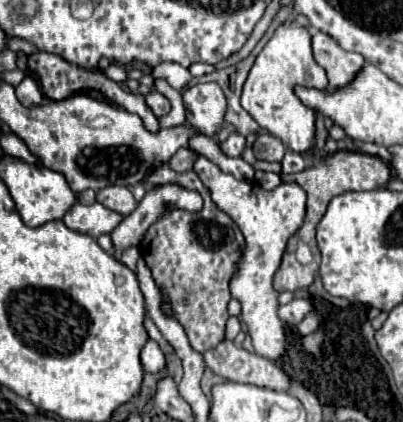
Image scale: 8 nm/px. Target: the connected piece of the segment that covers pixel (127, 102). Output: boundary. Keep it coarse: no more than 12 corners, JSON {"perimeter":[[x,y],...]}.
{"perimeter":[[50,52],[28,56],[52,100],[94,88],[160,130],[144,96],[124,92],[102,72],[88,72]]}

